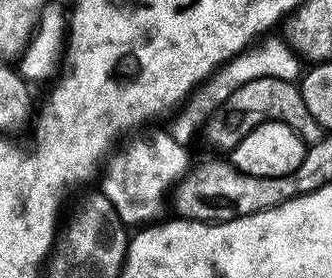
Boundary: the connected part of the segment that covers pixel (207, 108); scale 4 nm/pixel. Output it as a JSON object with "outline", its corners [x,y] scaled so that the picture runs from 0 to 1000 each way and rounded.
{"outline":[[[822,144],[795,173],[747,176],[714,205],[681,227],[648,270],[614,299],[608,317],[590,320],[575,349],[554,371],[545,406],[521,439],[509,489],[548,525],[575,518],[575,504],[596,475],[599,460],[627,442],[627,432],[660,396],[696,349],[699,335],[720,313],[732,313],[753,288],[786,281],[828,281],[889,295],[904,284],[913,241],[907,245],[904,198],[877,176],[855,144]]]}

